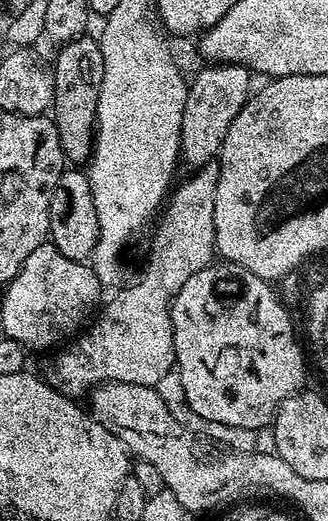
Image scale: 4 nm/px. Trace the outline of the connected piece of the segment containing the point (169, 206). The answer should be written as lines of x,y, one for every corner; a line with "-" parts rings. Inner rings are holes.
220,161
208,162
205,166
196,167
190,173
193,174
190,178
185,178
182,182
180,179
176,183
160,211
159,221
156,223
157,231
154,232
153,243
149,246
149,259
145,262
145,275
142,276
141,282
127,287
126,290
118,289
116,291
118,294
106,304
105,314
98,313
75,339
61,348
63,350
43,371
45,382
51,384
61,394
80,398
79,396
85,392
90,393
106,382
123,382
155,388
158,387
161,379
174,369
176,365
174,332
169,308
179,288
183,288
183,284
187,284
187,280
191,280
195,272
199,272
214,261
217,248
215,188
219,184
220,167

